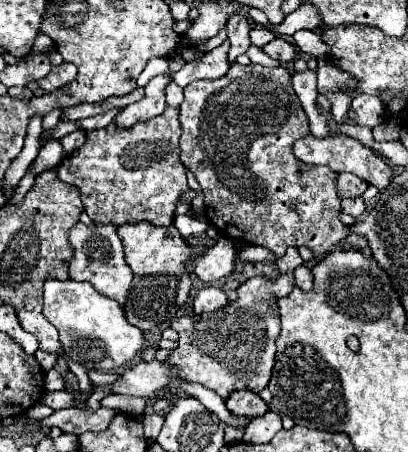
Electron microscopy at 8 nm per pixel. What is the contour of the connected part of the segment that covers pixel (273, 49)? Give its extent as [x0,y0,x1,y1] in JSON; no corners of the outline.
[264,37,296,63]

